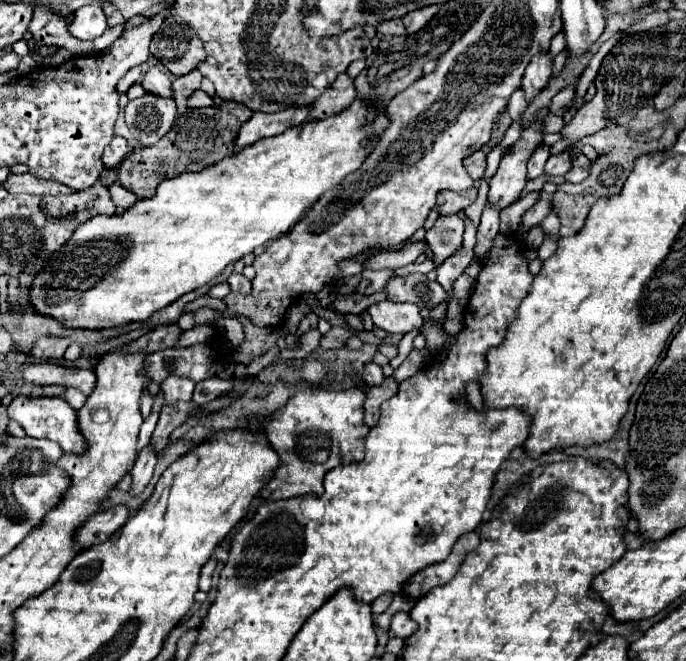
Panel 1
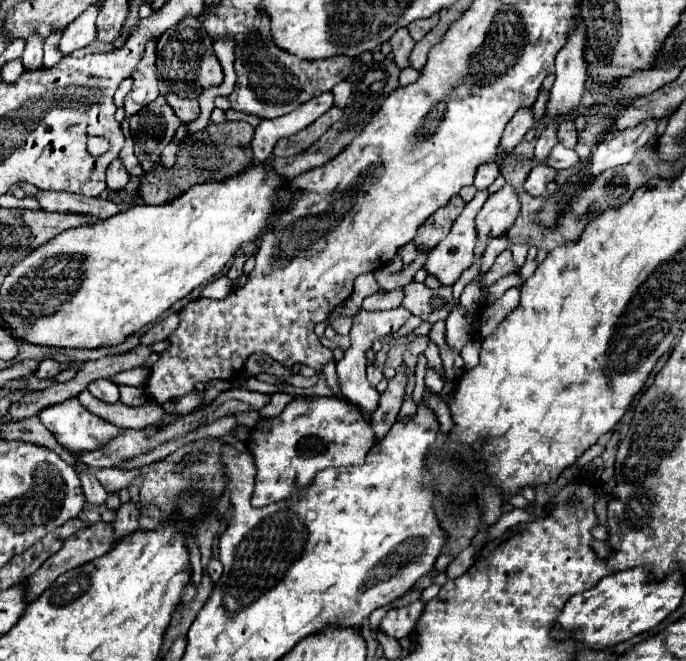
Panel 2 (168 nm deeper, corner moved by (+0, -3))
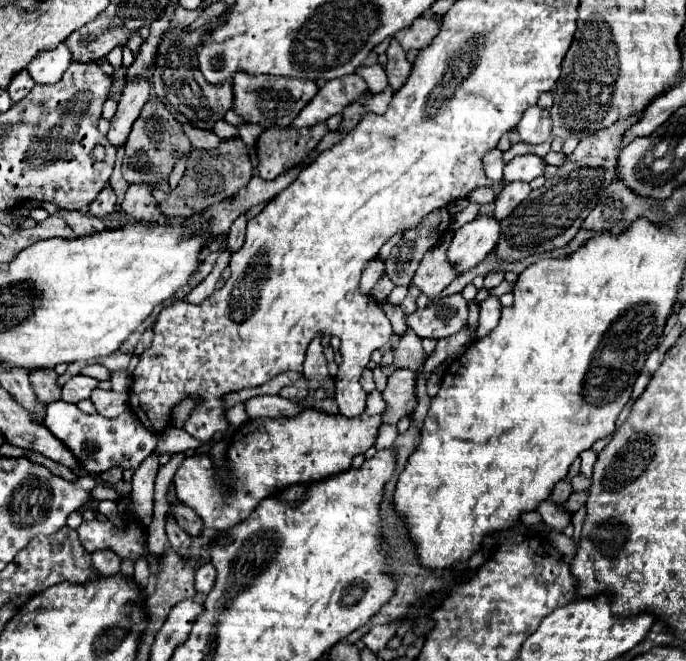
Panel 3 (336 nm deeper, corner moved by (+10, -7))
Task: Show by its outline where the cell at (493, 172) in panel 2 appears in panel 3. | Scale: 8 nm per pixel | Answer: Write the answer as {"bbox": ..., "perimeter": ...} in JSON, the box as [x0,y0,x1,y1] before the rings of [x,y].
{"bbox":[468,186,496,204],"perimeter":[[[484,186],[484,188],[476,188],[470,192],[468,196],[470,202],[478,202],[478,204],[488,204],[488,202],[494,202],[496,200],[496,194],[492,192],[492,188]]]}

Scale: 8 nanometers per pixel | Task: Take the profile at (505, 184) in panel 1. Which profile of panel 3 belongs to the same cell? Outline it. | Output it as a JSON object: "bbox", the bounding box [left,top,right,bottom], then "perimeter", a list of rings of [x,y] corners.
{"bbox":[446,216,498,274],"perimeter":[[[482,216],[456,230],[446,252],[456,274],[472,270],[494,250],[498,242],[498,224],[498,220]]]}

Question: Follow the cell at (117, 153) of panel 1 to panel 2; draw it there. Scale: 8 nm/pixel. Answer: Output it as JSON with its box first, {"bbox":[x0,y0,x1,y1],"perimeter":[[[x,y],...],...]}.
{"bbox":[106,158,130,190],"perimeter":[[[116,158],[106,170],[108,190],[120,190],[120,188],[124,188],[128,184],[128,180],[130,180],[130,176],[128,176],[128,172],[124,168],[124,162],[120,158]]]}

